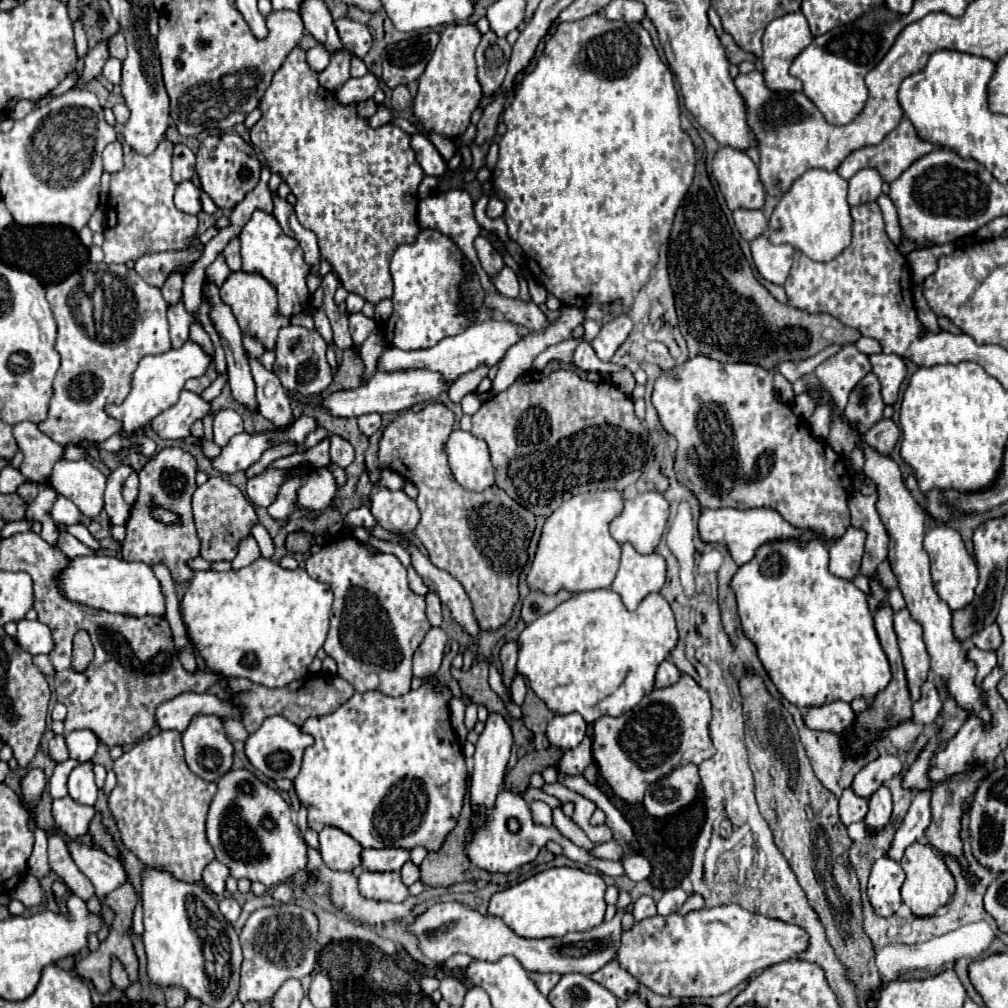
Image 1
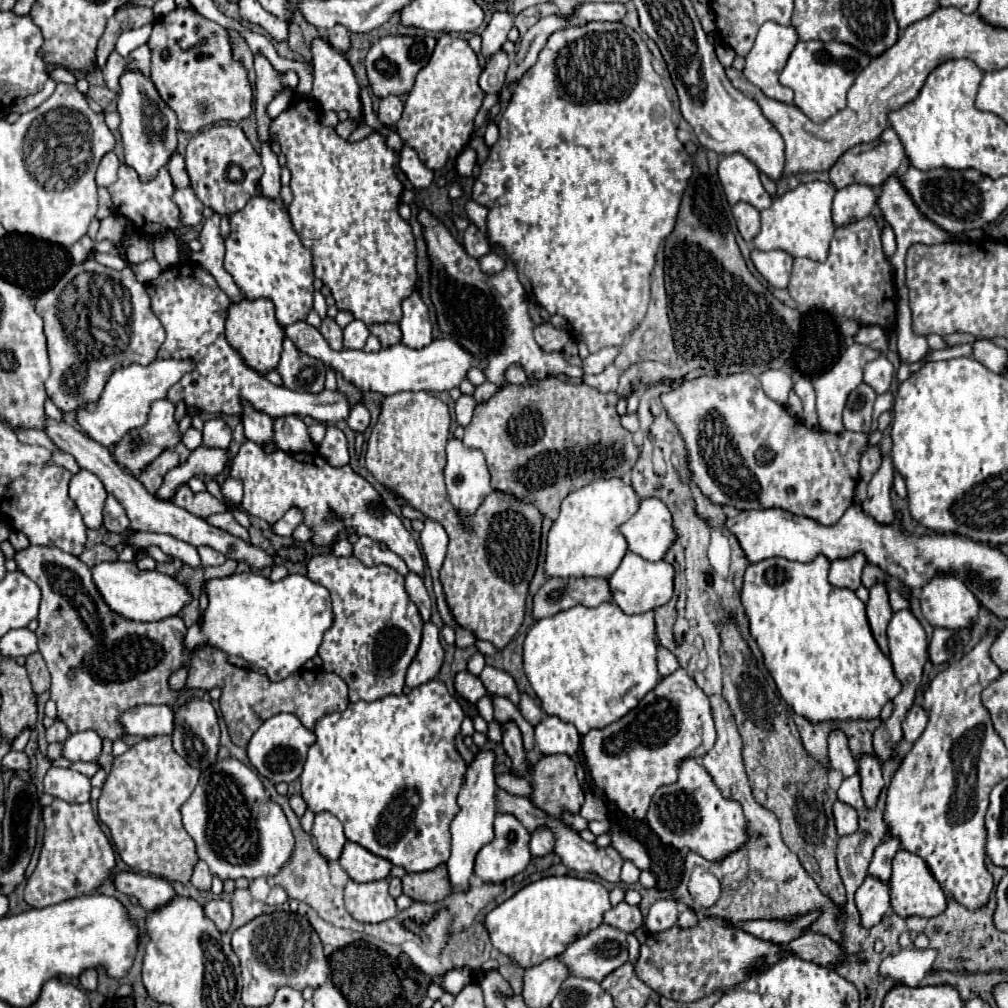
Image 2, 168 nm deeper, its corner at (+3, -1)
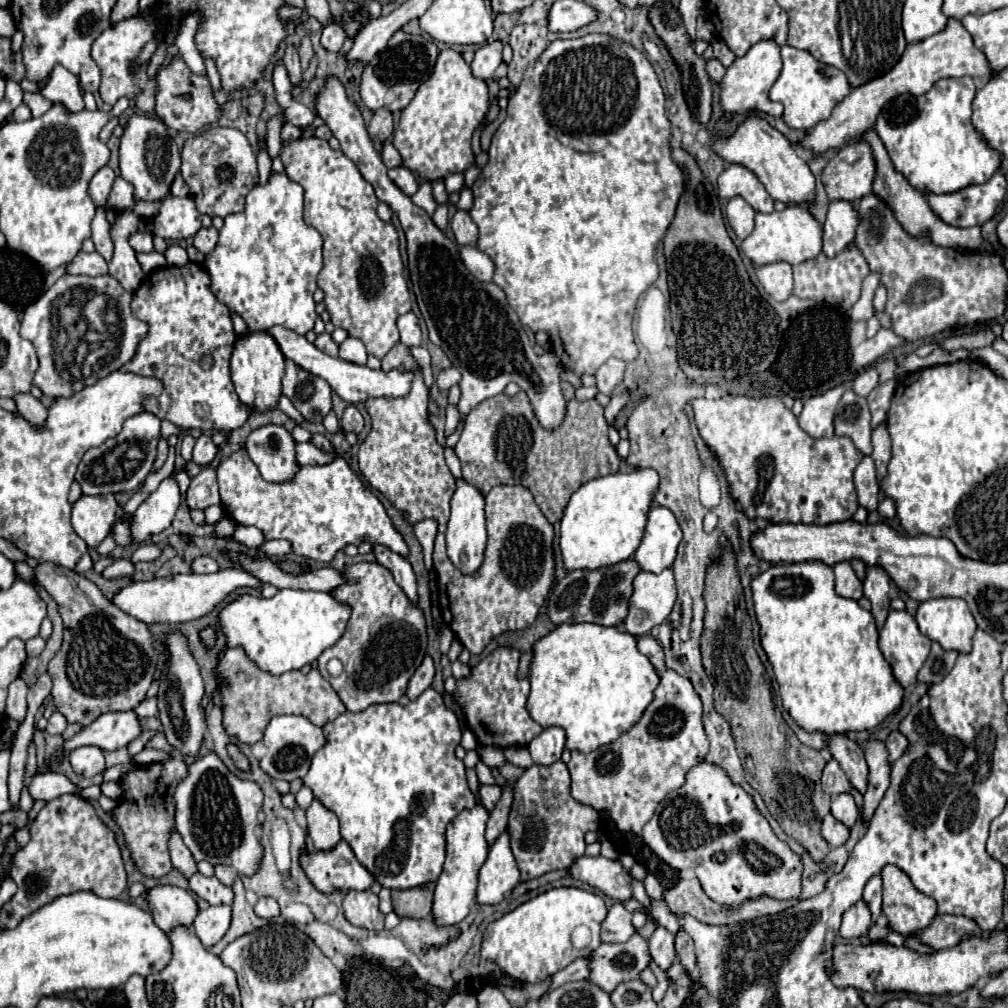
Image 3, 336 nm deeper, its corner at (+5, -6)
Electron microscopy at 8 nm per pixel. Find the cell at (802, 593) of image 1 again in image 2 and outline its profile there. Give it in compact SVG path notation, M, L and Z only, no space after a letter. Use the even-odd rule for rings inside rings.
M824 556L808 564L790 562L786 558L768 558L750 564L742 588L742 604L750 620L750 632L764 654L764 664L780 696L796 714L806 716L812 724L830 720L872 720L880 716L882 706L900 692L902 684L890 670L890 658L884 656L876 640L872 640L864 602L848 588L834 588L828 582L828 568L830 560Z

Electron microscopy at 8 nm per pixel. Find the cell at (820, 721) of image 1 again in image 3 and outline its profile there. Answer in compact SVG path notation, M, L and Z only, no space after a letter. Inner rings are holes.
M828 759L826 767L824 767L824 775L822 775L822 789L828 795L838 795L838 793L846 793L852 789L846 773L840 769L840 763L836 759Z

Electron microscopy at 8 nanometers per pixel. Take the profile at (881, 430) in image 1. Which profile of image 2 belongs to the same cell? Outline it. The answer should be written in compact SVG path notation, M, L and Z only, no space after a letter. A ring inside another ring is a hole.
M870 446L862 460L860 460L860 478L868 484L874 476L874 472L880 468L880 462L882 462L882 452L876 448L876 446Z

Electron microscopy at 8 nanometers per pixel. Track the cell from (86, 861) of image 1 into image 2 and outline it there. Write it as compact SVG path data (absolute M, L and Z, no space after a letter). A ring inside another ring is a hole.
M120 872L114 878L114 884L120 892L138 898L140 906L146 912L154 912L154 908L162 908L162 904L168 904L176 896L176 890L168 880L148 874Z

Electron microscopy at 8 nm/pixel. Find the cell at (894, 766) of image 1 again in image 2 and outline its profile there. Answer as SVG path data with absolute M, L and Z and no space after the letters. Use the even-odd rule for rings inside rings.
M858 774L846 778L840 788L838 788L838 800L856 808L856 810L862 810L864 808L864 802L862 802L862 794L860 794L860 778Z

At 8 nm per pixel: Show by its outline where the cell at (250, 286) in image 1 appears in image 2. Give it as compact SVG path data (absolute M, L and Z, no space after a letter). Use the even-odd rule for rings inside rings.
M242 300L240 304L232 304L226 318L226 340L230 340L230 346L254 368L256 372L262 372L262 376L270 370L276 370L280 354L282 354L282 342L284 342L284 330L276 322L274 306L270 300Z

